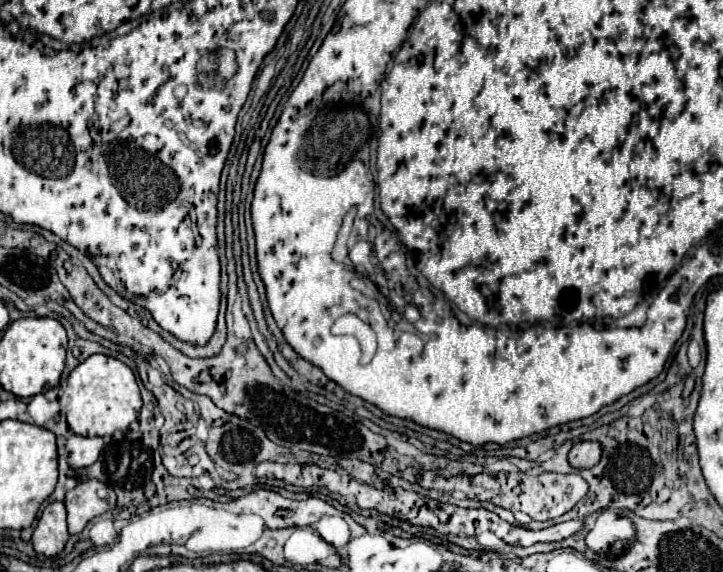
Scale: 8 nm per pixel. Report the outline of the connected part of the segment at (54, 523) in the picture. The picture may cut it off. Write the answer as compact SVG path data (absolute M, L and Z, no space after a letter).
M51 502L37 520L31 544L35 552L45 556L55 556L63 550L67 538L69 538L69 532L65 522L65 504Z

